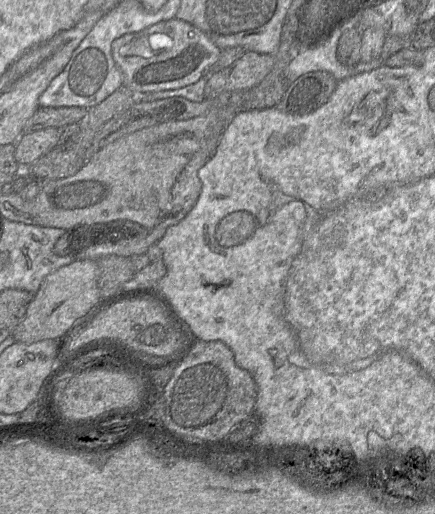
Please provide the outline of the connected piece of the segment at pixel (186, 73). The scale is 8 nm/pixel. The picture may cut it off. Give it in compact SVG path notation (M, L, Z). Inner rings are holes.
M176 17L112 42L112 57L123 74L123 86L141 93L179 89L207 77L221 49L200 29Z

